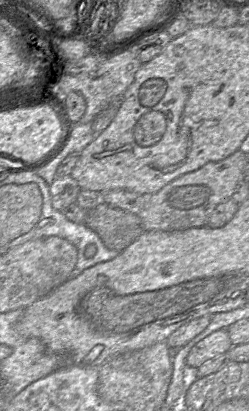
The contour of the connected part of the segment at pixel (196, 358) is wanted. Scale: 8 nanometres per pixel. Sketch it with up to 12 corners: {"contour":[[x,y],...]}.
{"contour":[[227,329],[202,339],[190,350],[186,364],[198,369],[232,347]]}

